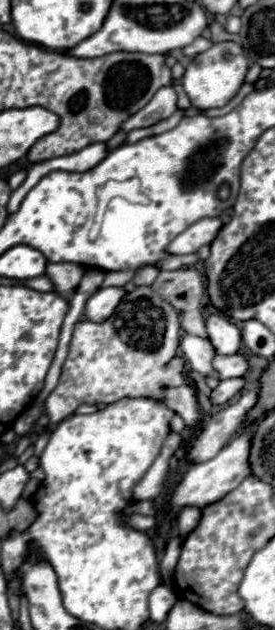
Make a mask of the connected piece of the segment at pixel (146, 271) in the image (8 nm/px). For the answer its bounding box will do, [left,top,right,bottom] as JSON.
[133,267,159,285]

